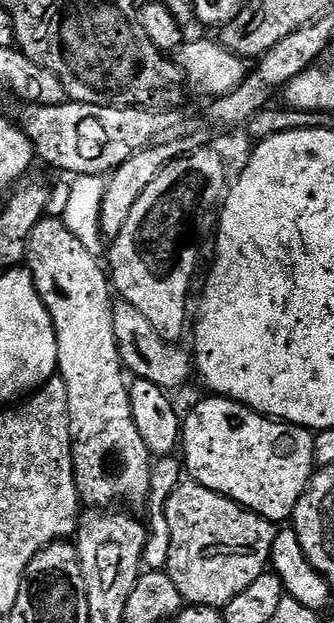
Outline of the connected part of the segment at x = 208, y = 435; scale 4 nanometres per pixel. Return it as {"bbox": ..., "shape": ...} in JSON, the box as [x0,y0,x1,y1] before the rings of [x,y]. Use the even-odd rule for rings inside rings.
{"bbox":[181,397,317,525],"shape":[[[207,397],[192,409],[181,423],[182,462],[192,480],[205,489],[213,489],[248,511],[265,517],[271,523],[283,525],[292,518],[297,509],[297,501],[311,484],[311,477],[317,470],[315,461],[315,435],[306,427],[295,427],[291,423],[281,423],[257,413],[252,407],[222,397]]]}

